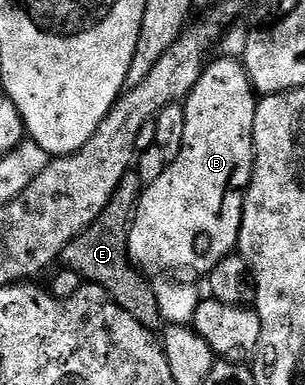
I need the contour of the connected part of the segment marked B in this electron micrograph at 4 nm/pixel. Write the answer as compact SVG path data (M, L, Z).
M235 57L224 58L224 63L208 62L207 67L201 73L201 81L193 85L193 89L188 93L183 108L185 109L185 141L181 145L181 157L177 161L167 164L165 173L157 177L157 181L146 184L142 195L139 196L139 204L135 206L135 214L130 222L128 233L128 255L135 267L144 272L151 271L172 271L172 276L177 275L200 275L206 277L210 275L213 268L221 265L225 257L229 257L238 248L239 230L243 220L243 197L248 185L251 184L251 174L255 168L255 142L253 141L253 117L255 116L255 105L257 102L257 92L252 87L247 71L243 68L242 62Z

